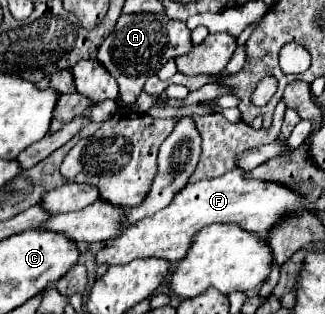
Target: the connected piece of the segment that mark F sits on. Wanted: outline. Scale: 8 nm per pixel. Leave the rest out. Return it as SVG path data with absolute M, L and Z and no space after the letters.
M233 169L215 179L203 179L203 181L185 185L165 209L127 227L119 239L103 247L95 255L95 263L125 265L137 257L159 257L173 263L185 257L193 235L205 225L237 223L247 231L255 231L257 235L267 235L267 231L273 225L285 219L285 211L289 207L307 207L307 205L309 205L309 199L305 195L299 195L279 183L251 181L243 171Z

